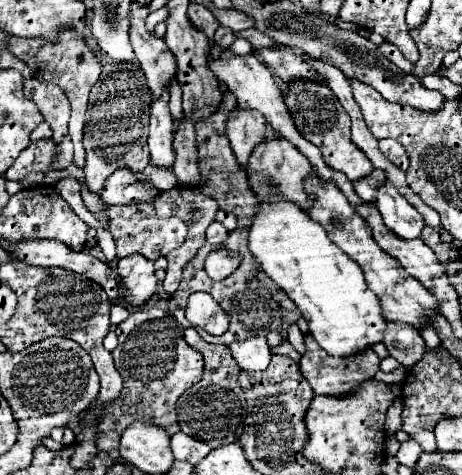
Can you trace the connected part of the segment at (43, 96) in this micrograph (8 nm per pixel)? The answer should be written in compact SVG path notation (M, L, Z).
M36 78L24 80L24 94L38 106L44 120L50 124L54 132L52 138L58 142L58 158L54 168L56 170L66 168L72 162L72 140L68 136L68 118L70 118L68 98L58 86Z

